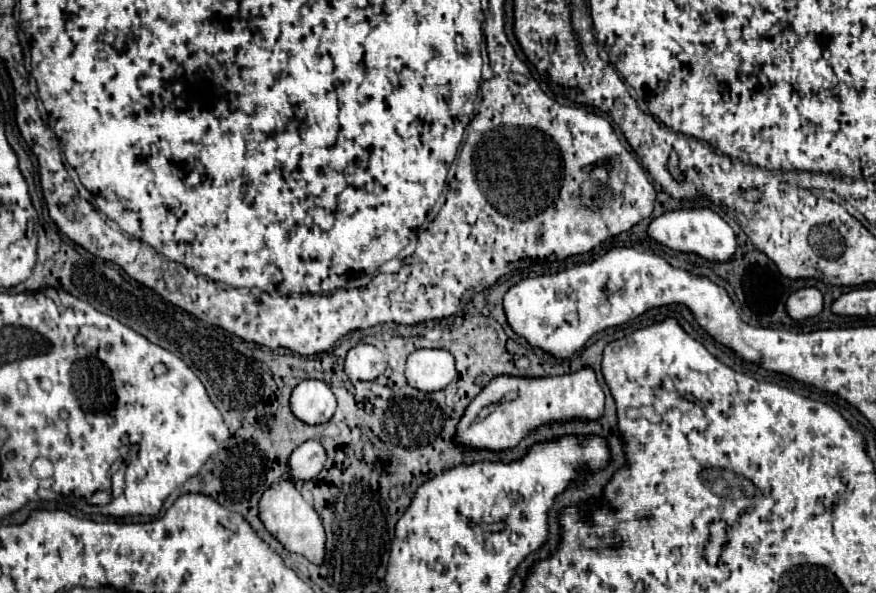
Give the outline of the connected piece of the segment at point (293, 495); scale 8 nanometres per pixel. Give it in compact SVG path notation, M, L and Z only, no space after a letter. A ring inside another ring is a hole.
M285 478L279 488L269 488L259 500L259 518L267 532L275 536L285 550L307 556L313 564L321 564L325 556L325 532L321 526L321 518L311 504L307 504L295 484Z

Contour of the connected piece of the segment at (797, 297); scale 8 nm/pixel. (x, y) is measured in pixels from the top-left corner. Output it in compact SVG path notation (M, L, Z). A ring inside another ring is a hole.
M803 288L789 296L787 314L793 320L813 318L823 310L823 294L817 288Z

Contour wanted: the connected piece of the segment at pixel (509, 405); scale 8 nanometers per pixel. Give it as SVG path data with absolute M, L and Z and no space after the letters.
M589 368L553 378L497 376L479 392L471 406L467 406L455 432L455 446L493 452L511 450L539 426L569 420L599 420L603 416L603 402L603 390Z

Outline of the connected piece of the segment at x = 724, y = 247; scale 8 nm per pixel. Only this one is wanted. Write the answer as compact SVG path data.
M693 208L693 210L675 210L675 212L667 212L659 218L655 218L649 228L647 234L677 252L687 252L687 254L697 254L709 262L729 262L735 254L737 242L735 242L735 234L731 230L731 226L717 216L711 208Z

